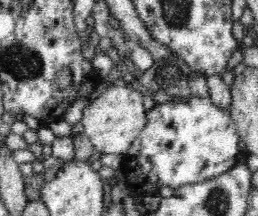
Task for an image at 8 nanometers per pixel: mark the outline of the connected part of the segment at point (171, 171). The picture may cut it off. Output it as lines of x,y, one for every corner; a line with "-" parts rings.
175,97
171,103
160,103
146,111
143,131
122,157
126,185
130,194
158,194
161,187
178,188
201,183
222,174
242,156
239,136
229,108
219,108
209,97

